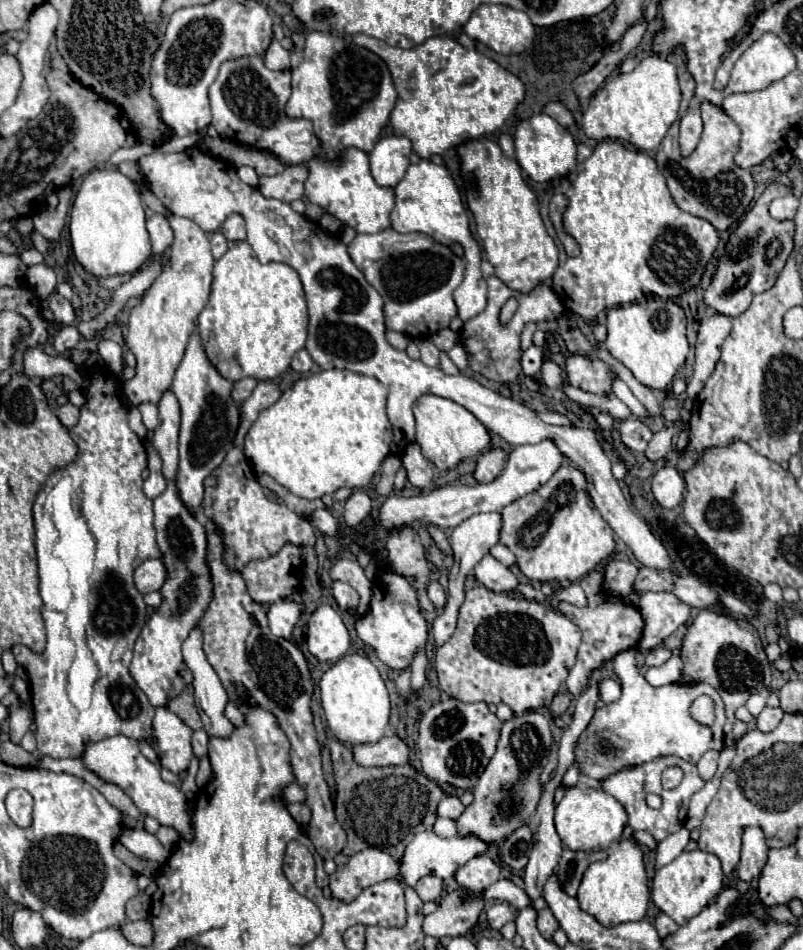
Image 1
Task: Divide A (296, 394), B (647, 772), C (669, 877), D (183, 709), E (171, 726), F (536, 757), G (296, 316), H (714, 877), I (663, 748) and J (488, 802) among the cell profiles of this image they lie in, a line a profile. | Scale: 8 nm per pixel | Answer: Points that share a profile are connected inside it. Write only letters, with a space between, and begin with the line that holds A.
A
B
C H
D
E
F J
G
I

